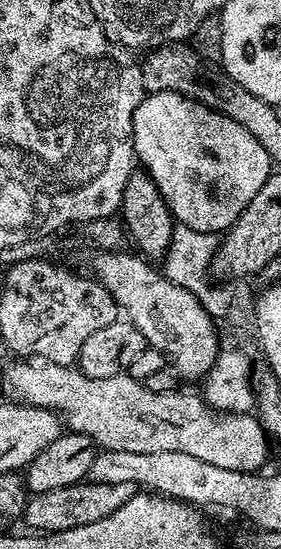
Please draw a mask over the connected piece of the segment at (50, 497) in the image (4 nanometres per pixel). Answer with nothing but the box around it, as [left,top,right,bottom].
[22,482,139,533]

